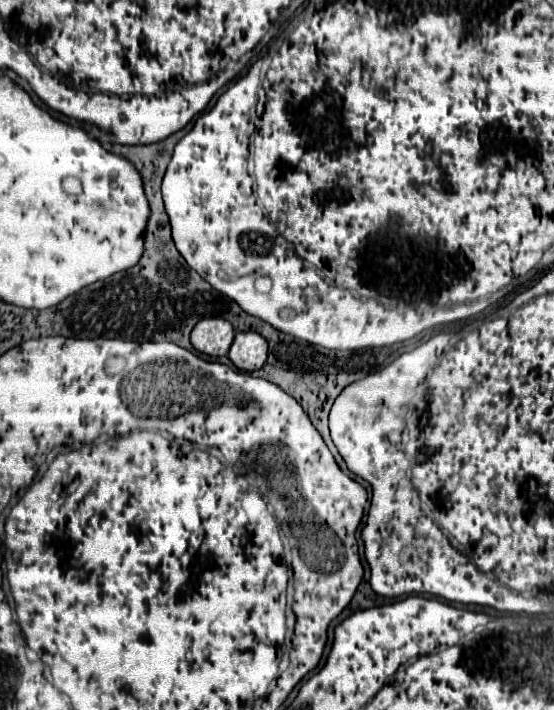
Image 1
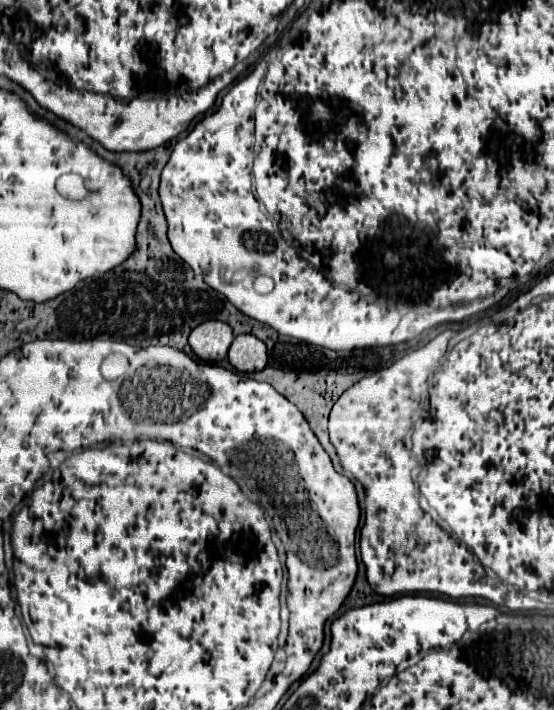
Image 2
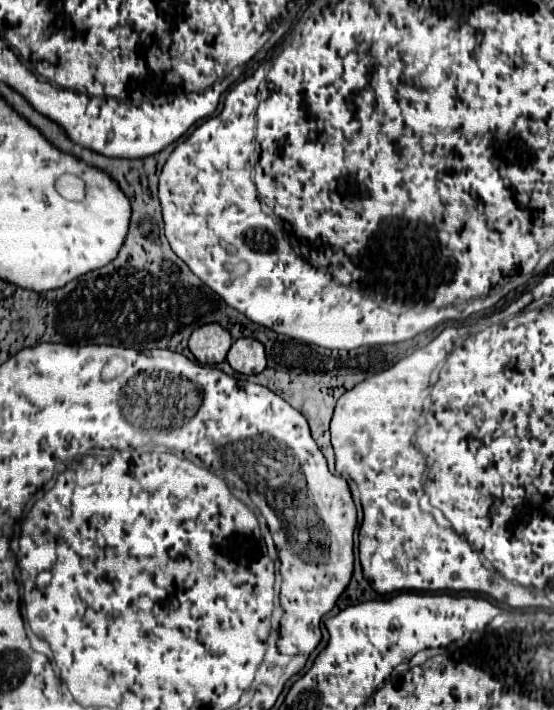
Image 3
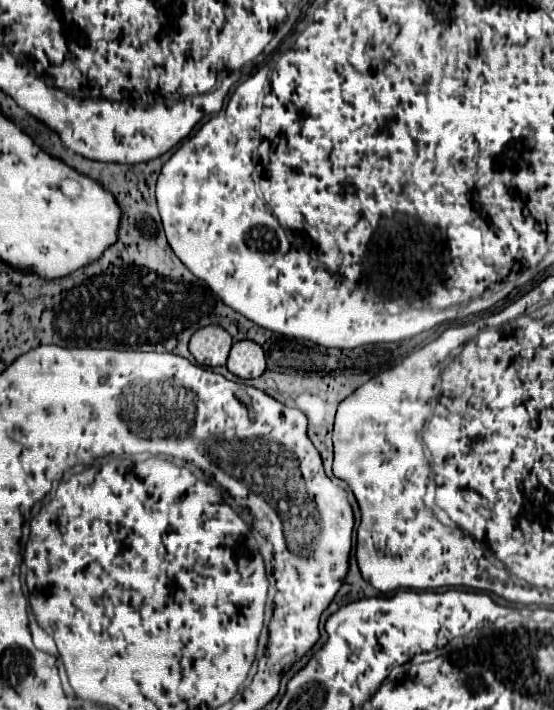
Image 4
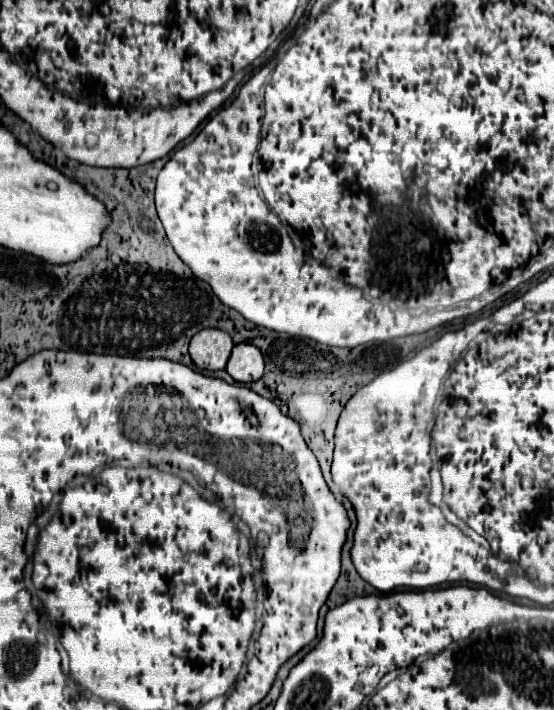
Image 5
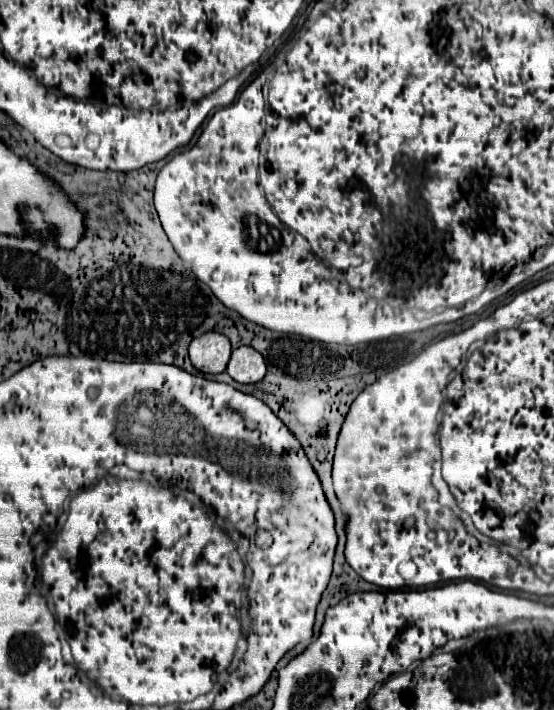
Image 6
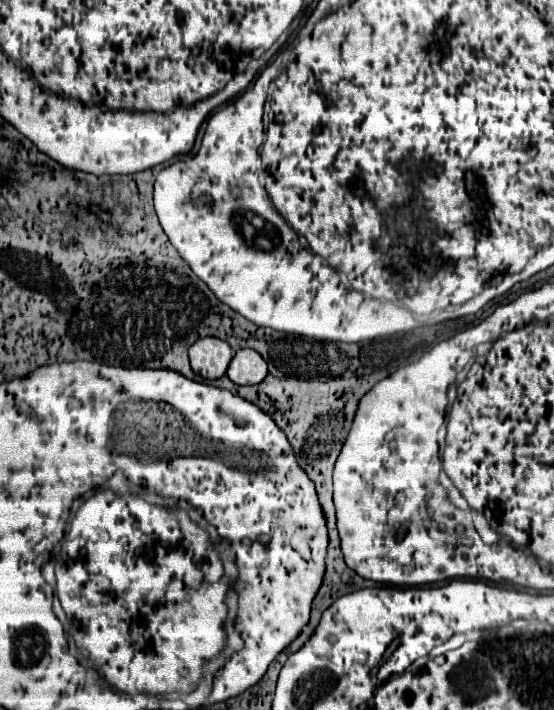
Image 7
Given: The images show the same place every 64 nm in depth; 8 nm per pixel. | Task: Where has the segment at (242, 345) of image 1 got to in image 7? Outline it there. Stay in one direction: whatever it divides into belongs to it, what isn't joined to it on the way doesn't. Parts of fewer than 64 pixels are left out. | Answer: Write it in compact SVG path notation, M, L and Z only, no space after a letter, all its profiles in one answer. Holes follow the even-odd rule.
M240 350L240 352L234 354L226 374L238 386L260 384L266 376L266 362L254 350Z

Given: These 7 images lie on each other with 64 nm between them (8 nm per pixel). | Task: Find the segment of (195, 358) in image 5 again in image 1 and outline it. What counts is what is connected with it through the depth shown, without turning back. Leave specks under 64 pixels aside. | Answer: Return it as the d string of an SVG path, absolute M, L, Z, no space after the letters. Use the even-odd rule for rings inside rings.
M204 318L204 320L200 320L200 324L194 326L194 330L190 334L190 342L198 352L212 356L212 358L220 358L220 356L228 354L234 334L236 332L234 332L232 324L228 324L228 320Z

